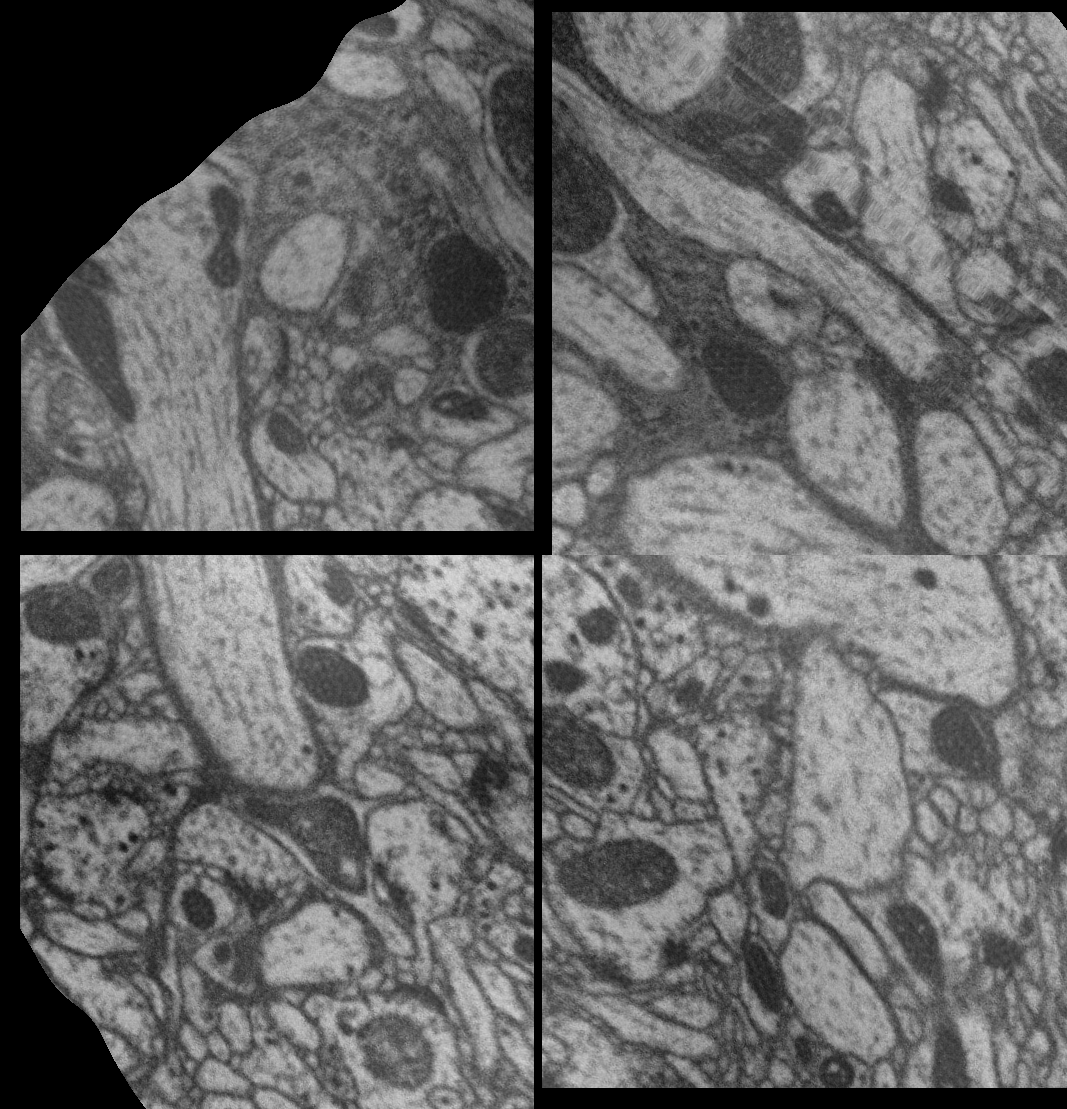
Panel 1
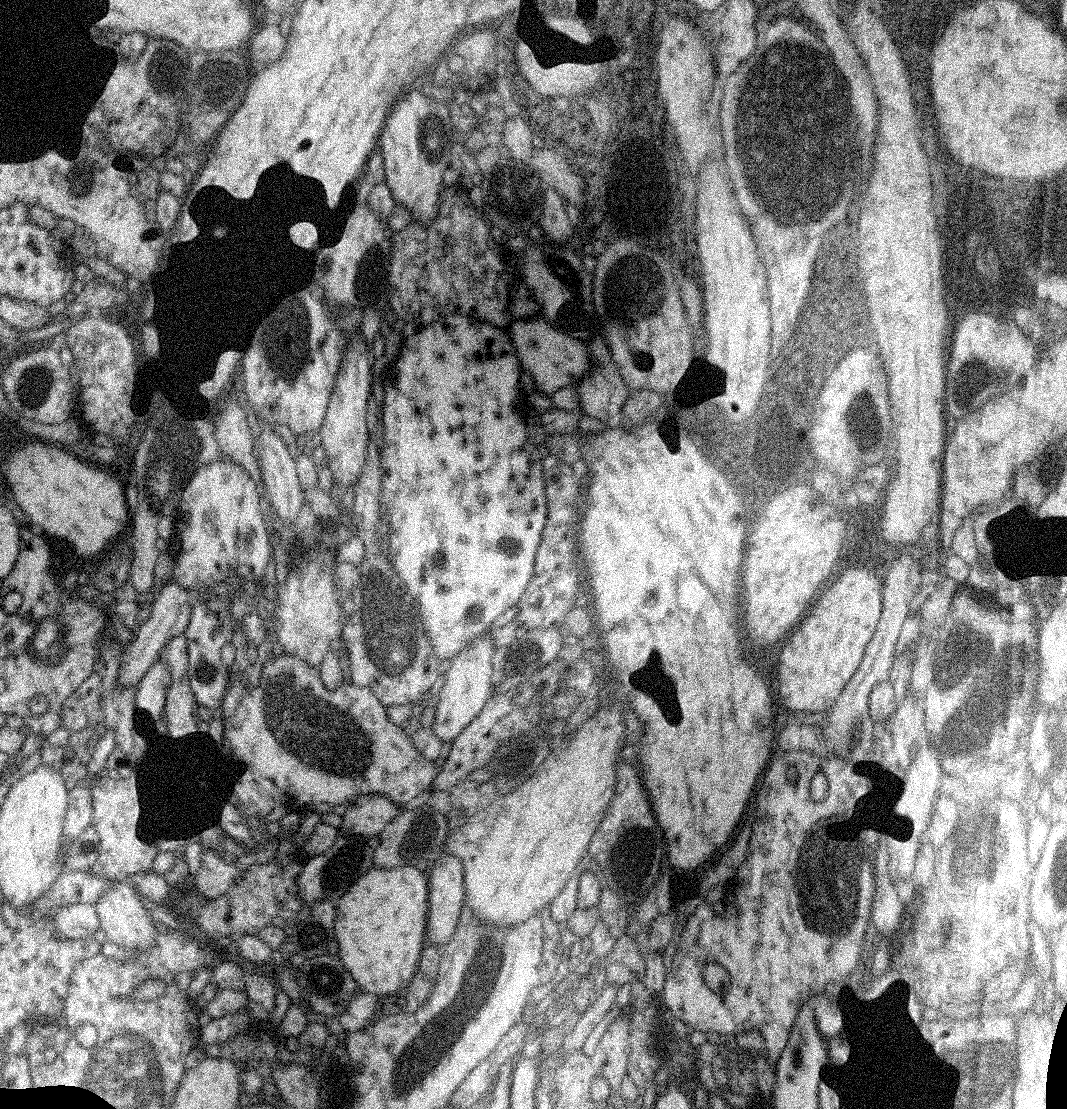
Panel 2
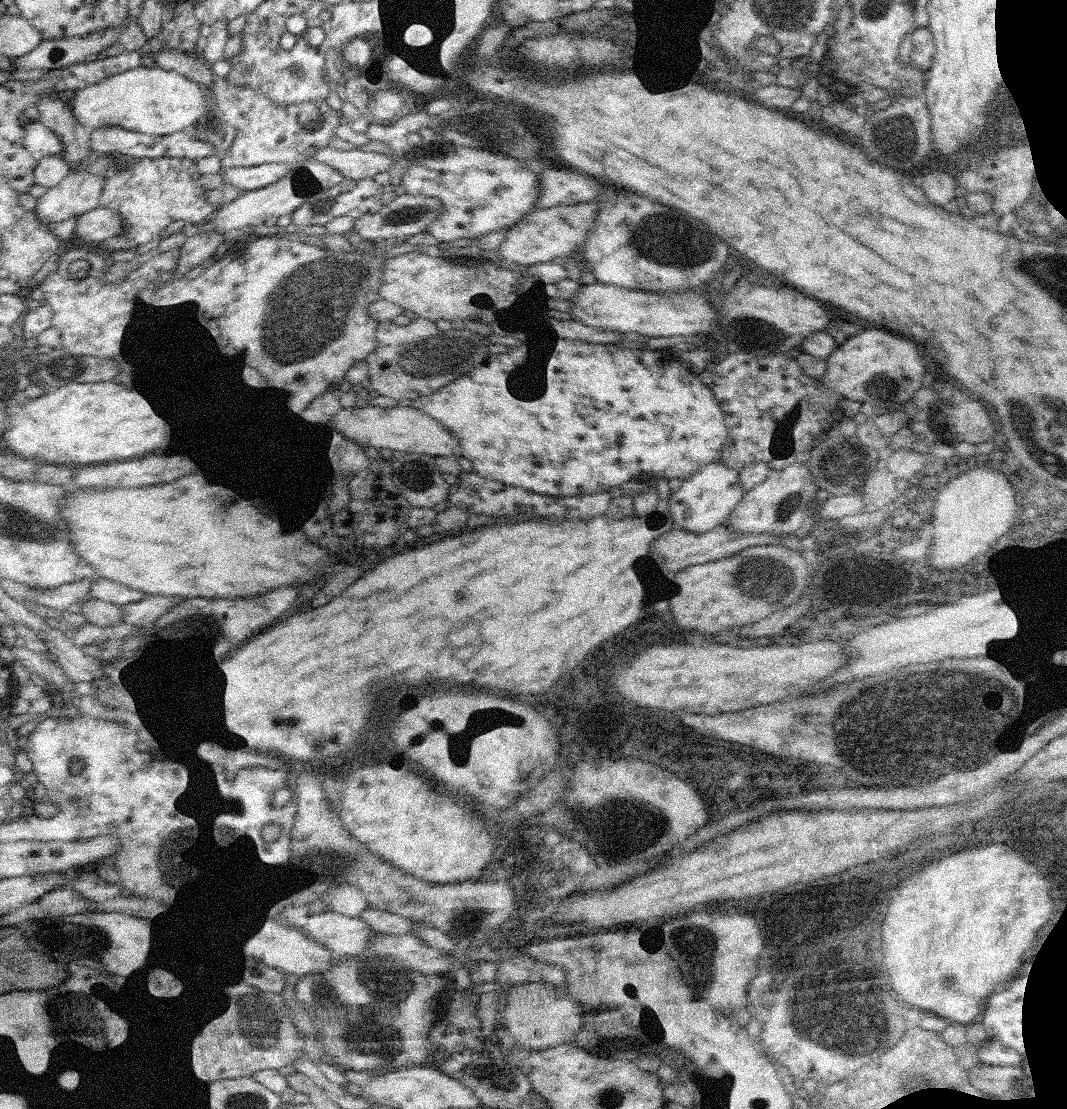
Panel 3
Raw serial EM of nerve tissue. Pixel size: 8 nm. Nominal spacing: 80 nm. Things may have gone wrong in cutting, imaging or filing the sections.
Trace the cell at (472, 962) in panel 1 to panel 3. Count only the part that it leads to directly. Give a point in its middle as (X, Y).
(248, 179)

